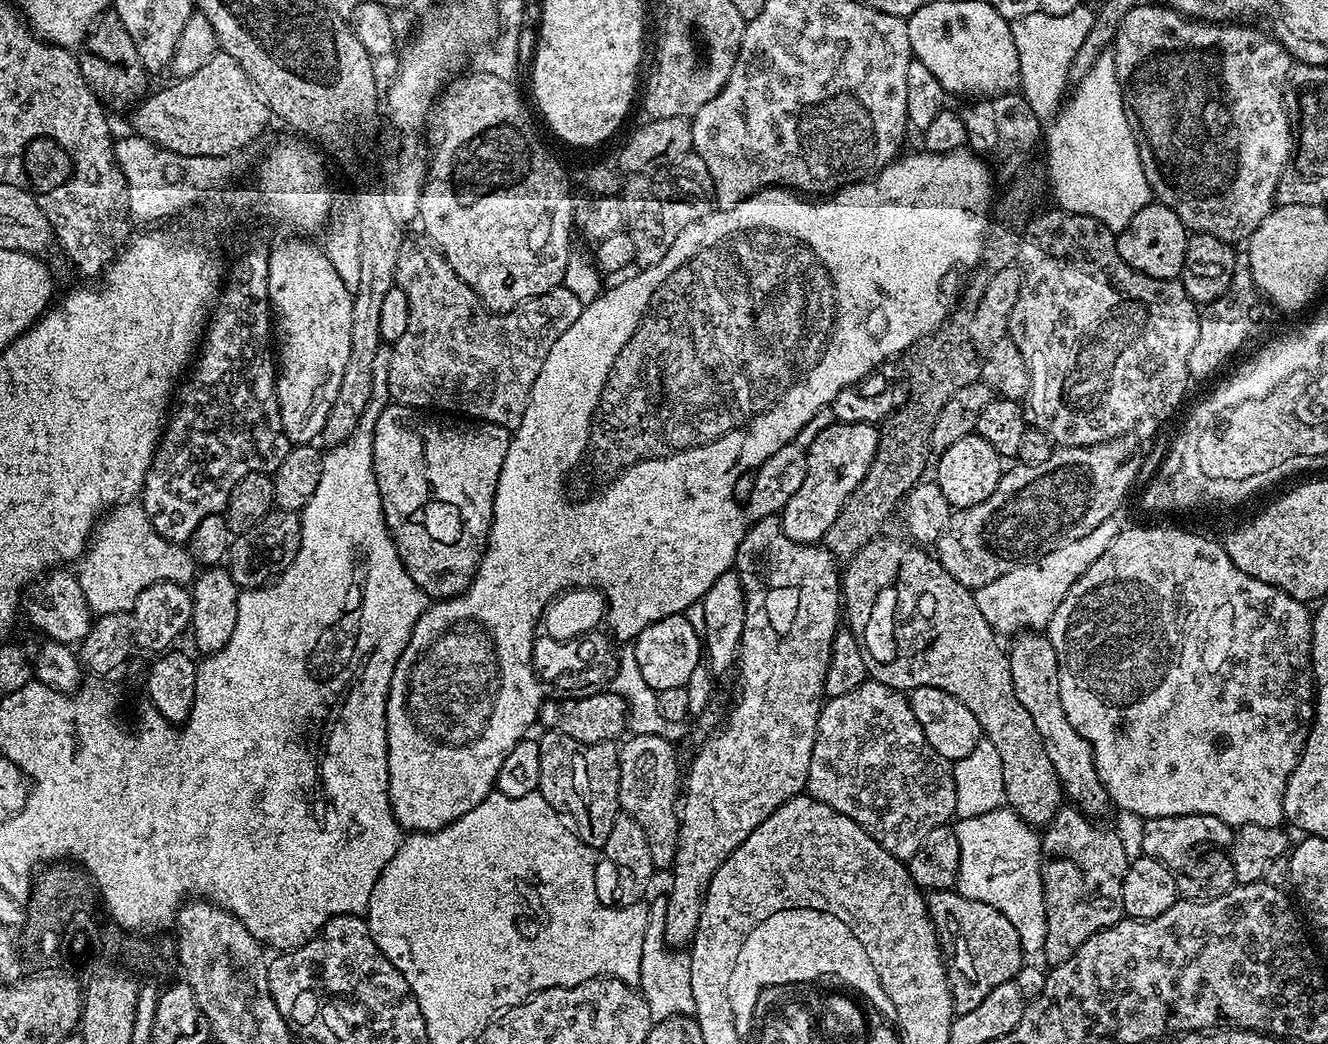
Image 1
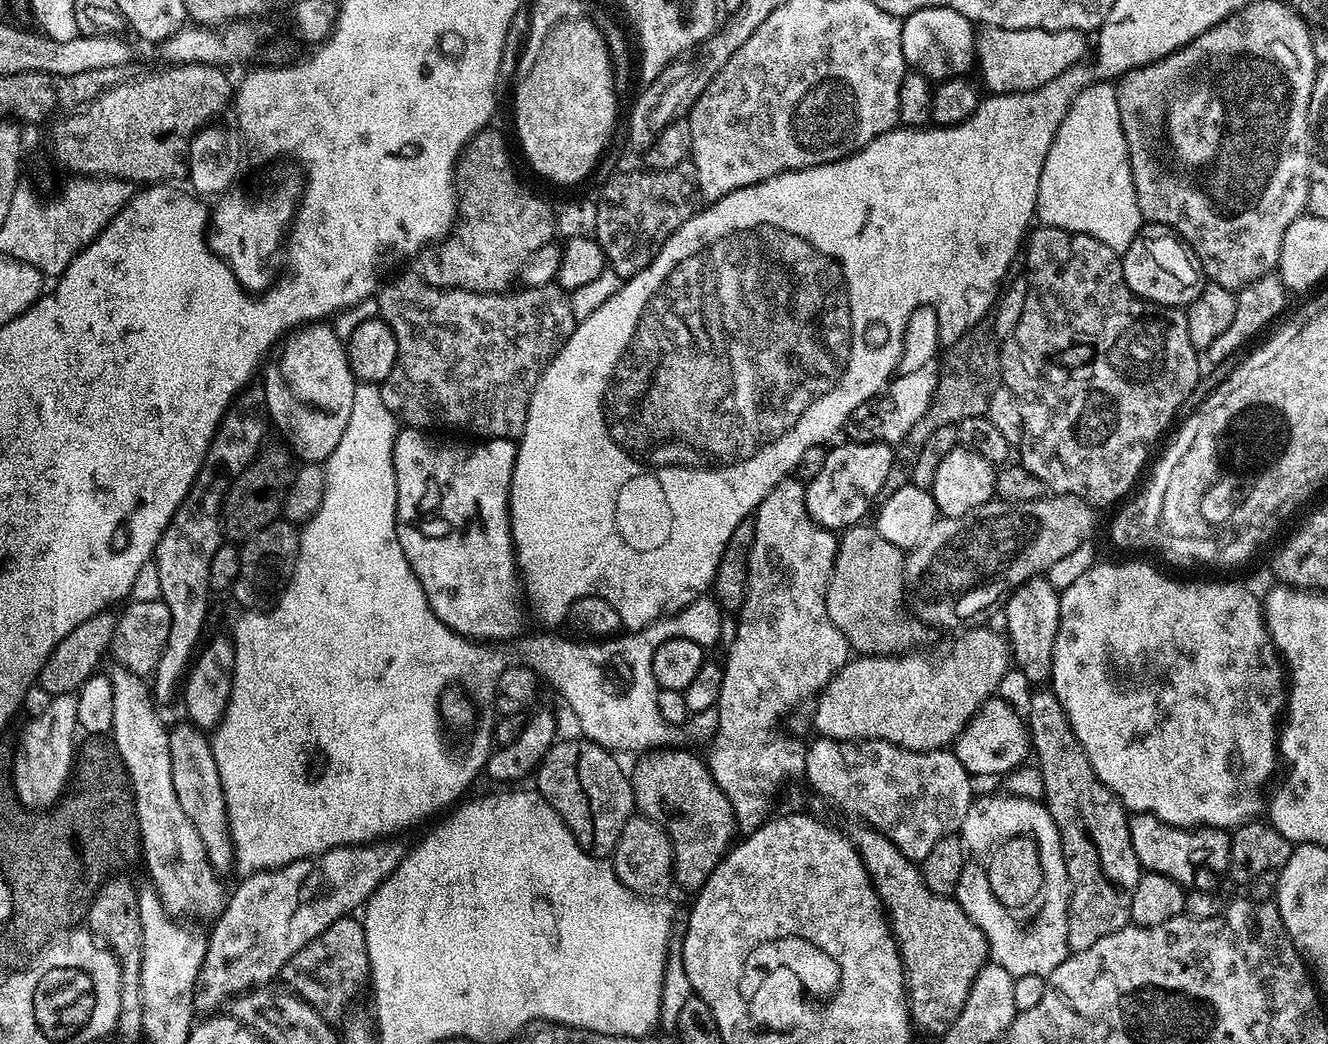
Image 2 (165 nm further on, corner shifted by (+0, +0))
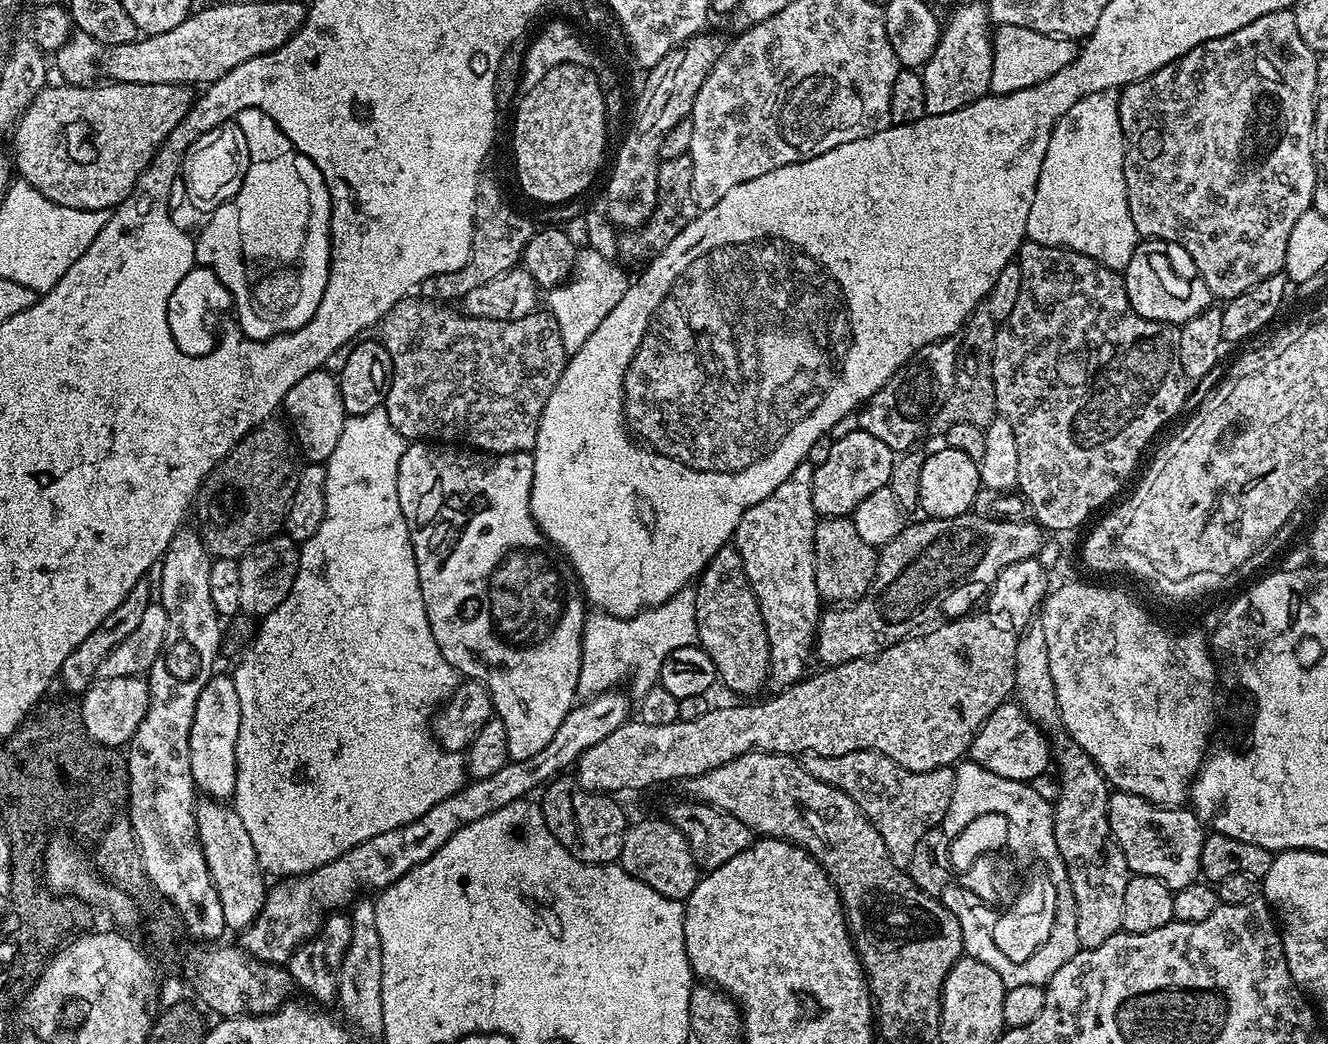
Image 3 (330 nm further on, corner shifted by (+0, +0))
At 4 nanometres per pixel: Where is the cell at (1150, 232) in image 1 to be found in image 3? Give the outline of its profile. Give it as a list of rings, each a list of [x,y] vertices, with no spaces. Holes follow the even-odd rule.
[[[1145,239],[1137,243],[1128,265],[1122,269],[1130,306],[1142,318],[1163,324],[1185,324],[1210,304],[1210,293],[1201,276],[1194,274],[1190,254],[1180,244]]]

